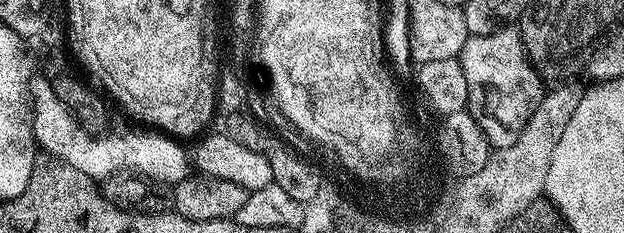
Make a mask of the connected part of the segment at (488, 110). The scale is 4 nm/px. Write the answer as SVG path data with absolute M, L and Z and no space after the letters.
M518 27L502 28L484 36L468 35L457 59L461 70L465 70L465 82L469 86L466 111L481 126L492 149L513 146L545 95L544 81L527 59Z

